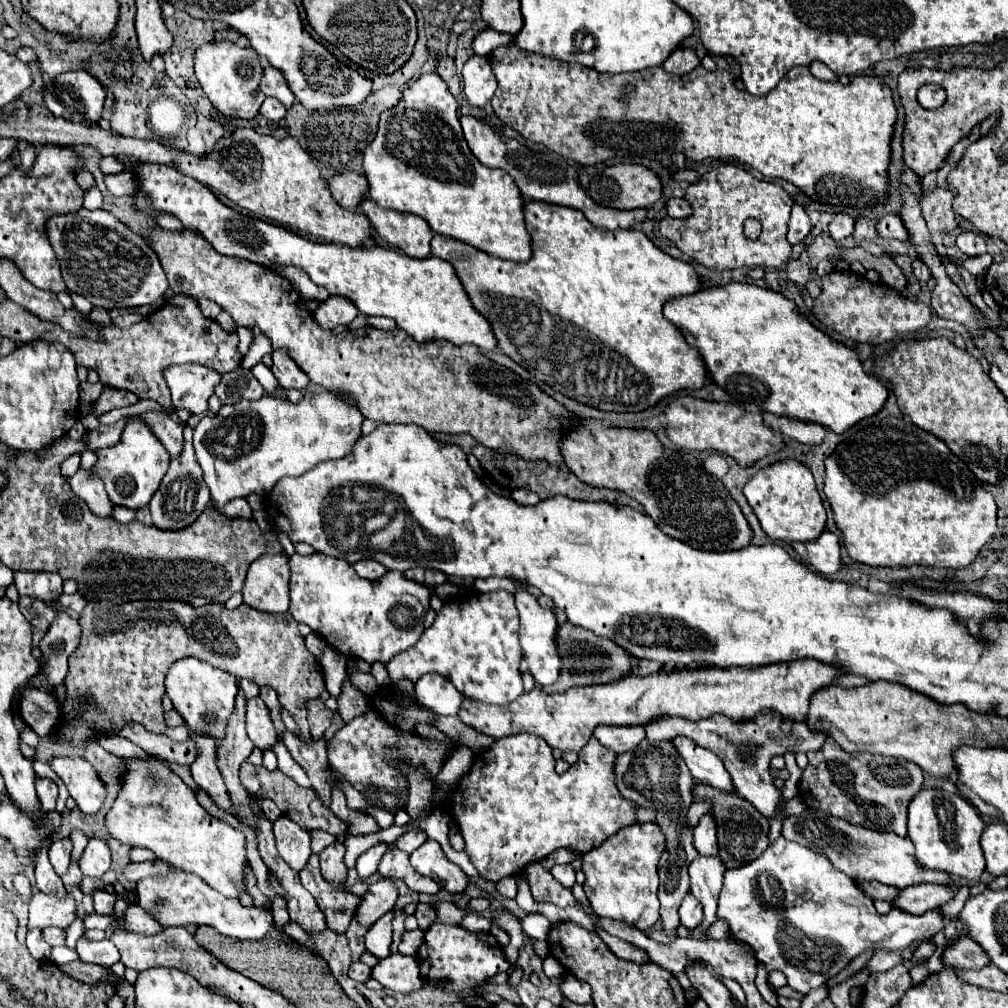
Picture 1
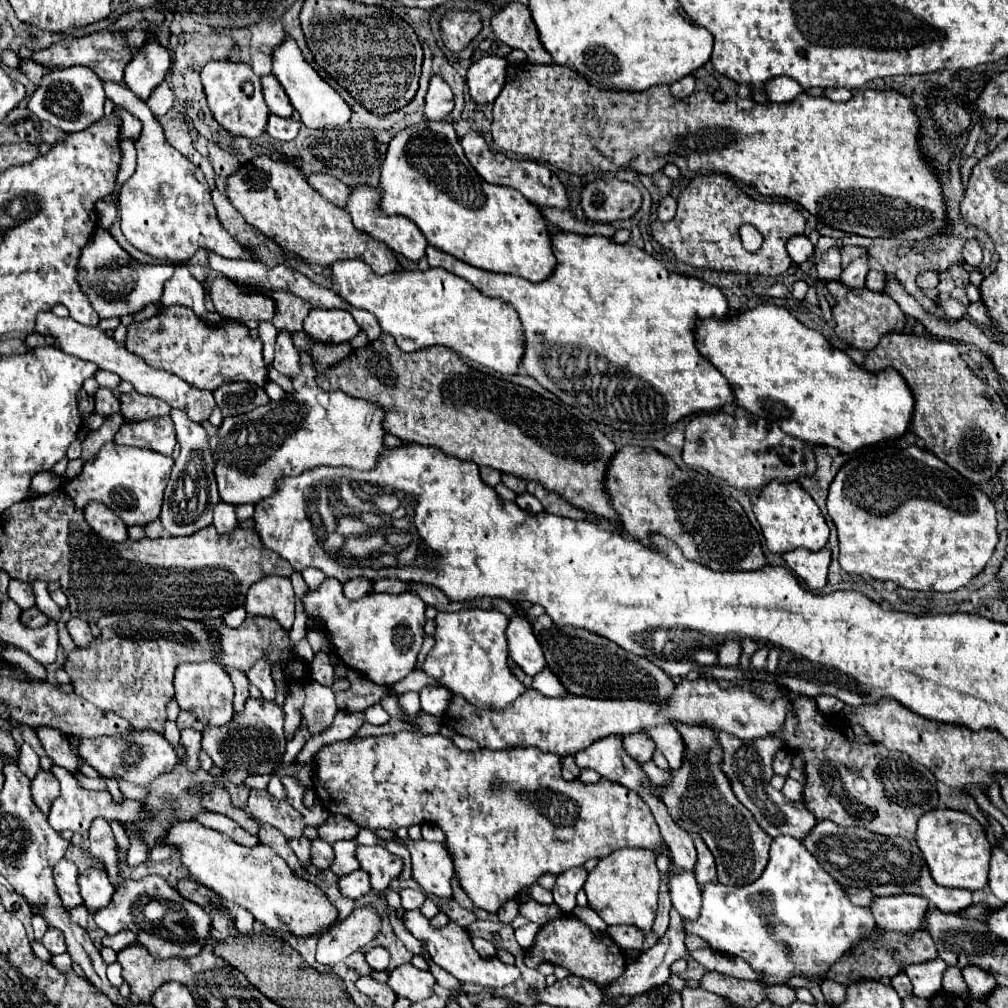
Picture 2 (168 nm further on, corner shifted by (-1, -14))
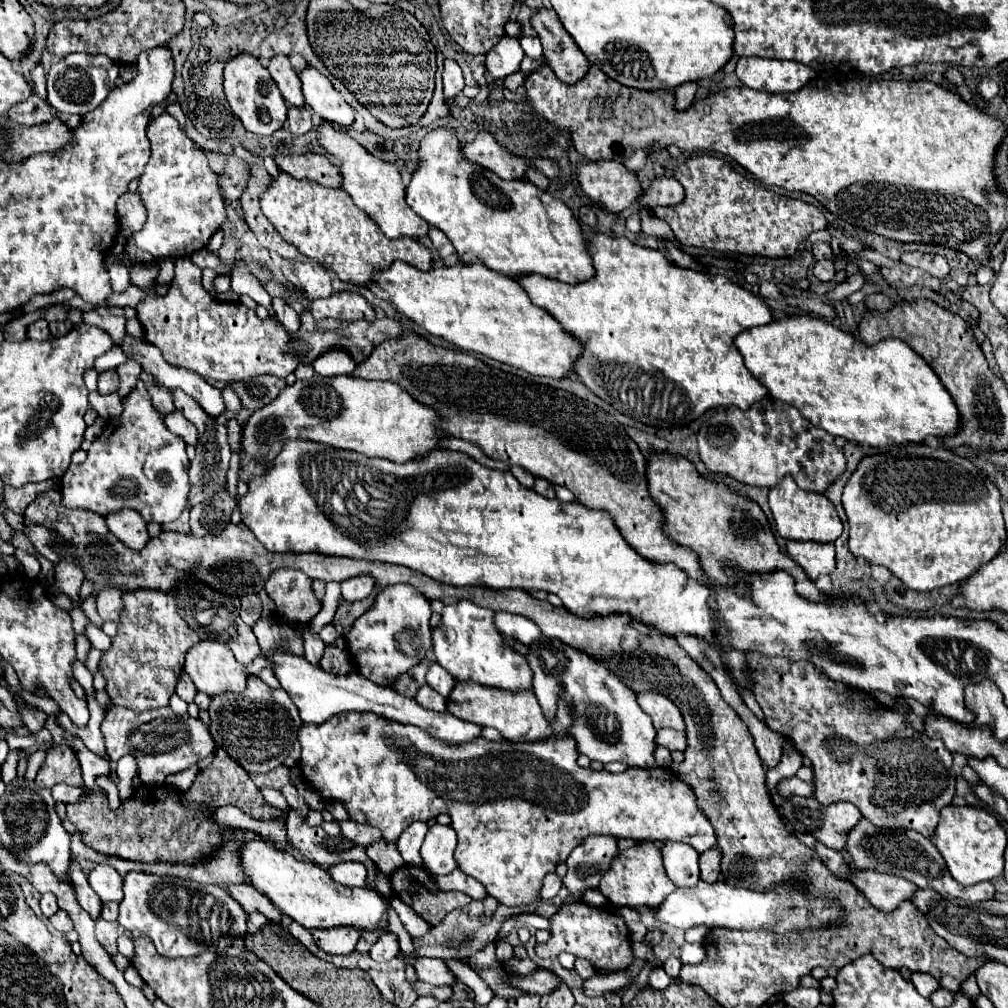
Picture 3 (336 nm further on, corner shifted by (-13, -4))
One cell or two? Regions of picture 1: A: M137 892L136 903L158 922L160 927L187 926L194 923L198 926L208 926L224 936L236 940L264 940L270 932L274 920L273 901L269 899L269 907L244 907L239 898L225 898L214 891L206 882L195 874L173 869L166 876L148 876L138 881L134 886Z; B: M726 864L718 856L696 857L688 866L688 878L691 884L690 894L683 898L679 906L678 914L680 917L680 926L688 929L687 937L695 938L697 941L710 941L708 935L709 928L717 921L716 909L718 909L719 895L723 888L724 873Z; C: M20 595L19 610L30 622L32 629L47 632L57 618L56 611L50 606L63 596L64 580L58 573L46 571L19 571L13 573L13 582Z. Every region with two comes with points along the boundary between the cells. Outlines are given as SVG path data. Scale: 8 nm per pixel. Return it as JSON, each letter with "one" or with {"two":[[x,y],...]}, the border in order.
{"A":"one","B":{"two":[[690,894],[701,906],[703,917],[695,927],[688,930]]},"C":{"two":[[20,596],[40,598],[49,604]]}}

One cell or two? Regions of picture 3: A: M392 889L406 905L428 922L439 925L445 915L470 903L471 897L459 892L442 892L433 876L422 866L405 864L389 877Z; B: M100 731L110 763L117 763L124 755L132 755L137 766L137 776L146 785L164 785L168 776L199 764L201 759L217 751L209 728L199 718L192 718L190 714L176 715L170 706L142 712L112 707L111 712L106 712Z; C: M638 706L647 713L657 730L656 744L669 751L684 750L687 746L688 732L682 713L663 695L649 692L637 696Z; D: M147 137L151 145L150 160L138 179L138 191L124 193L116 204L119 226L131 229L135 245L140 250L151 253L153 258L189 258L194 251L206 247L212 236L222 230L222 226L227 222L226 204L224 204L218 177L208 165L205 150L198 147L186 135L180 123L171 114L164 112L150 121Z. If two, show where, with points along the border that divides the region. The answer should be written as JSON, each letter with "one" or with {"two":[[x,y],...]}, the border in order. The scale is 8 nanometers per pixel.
{"A":"one","B":"one","C":{"two":[[657,730],[663,727],[671,727],[676,731],[683,731],[685,733]]},"D":{"two":[[134,193],[139,197],[145,217],[141,228],[132,233]]}}

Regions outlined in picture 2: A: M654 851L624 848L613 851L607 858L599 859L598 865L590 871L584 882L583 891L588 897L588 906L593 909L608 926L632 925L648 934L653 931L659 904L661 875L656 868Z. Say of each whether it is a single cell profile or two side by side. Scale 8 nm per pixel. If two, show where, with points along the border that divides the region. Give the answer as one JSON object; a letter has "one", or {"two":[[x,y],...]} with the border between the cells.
{"A":"one"}

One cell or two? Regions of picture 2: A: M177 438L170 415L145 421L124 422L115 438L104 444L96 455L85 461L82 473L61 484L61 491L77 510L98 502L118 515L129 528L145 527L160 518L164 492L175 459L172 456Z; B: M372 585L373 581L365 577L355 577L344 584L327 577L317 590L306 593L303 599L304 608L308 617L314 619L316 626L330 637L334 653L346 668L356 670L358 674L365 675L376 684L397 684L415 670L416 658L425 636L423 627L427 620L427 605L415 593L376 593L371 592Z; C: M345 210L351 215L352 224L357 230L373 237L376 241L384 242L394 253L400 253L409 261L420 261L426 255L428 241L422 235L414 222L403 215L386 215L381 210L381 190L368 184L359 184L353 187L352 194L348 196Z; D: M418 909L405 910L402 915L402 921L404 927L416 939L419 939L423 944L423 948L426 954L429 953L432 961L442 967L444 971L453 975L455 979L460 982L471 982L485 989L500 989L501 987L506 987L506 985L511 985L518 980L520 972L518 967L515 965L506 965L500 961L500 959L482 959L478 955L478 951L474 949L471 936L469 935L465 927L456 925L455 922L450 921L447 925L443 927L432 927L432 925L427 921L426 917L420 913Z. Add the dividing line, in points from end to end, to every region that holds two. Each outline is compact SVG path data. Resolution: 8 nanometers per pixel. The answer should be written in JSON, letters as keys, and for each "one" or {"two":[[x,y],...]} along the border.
{"A":{"two":[[112,440],[118,445],[141,446],[170,456]]},"B":{"two":[[343,584],[343,594],[352,600],[370,592]]},"C":"one","D":"one"}

